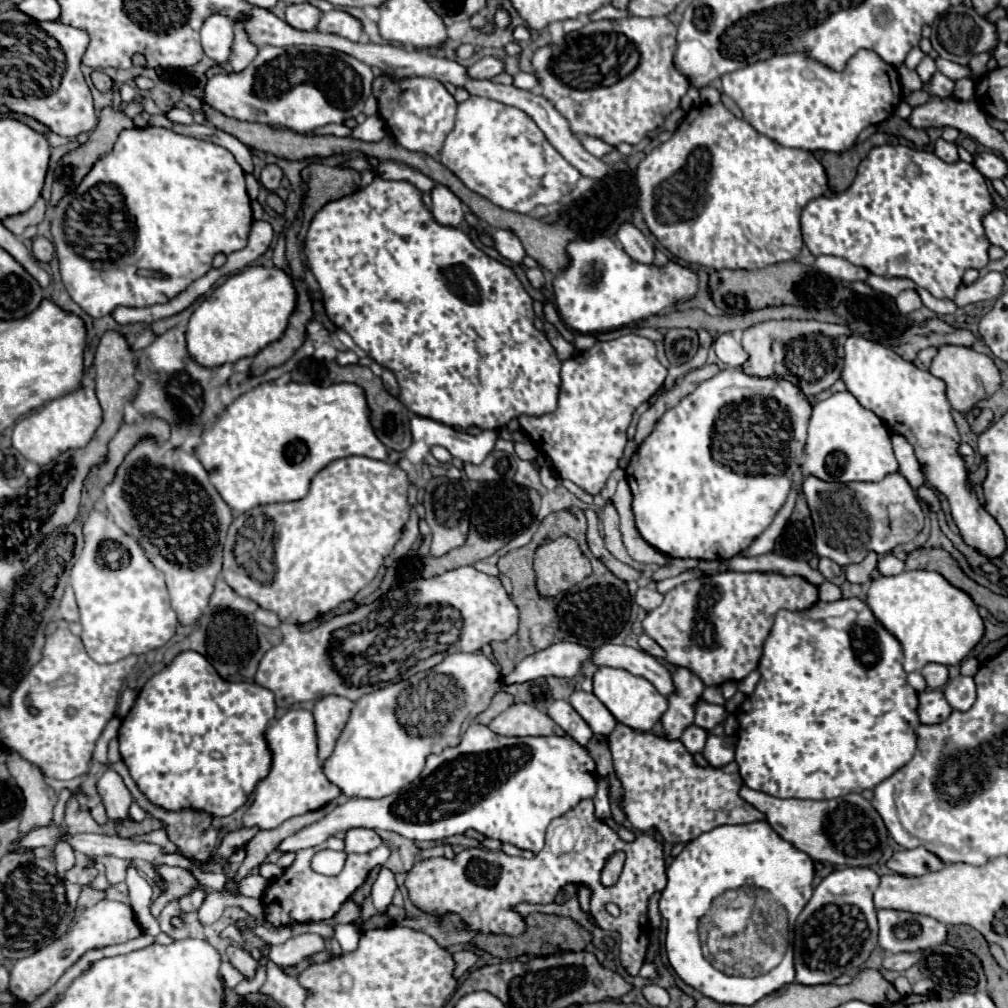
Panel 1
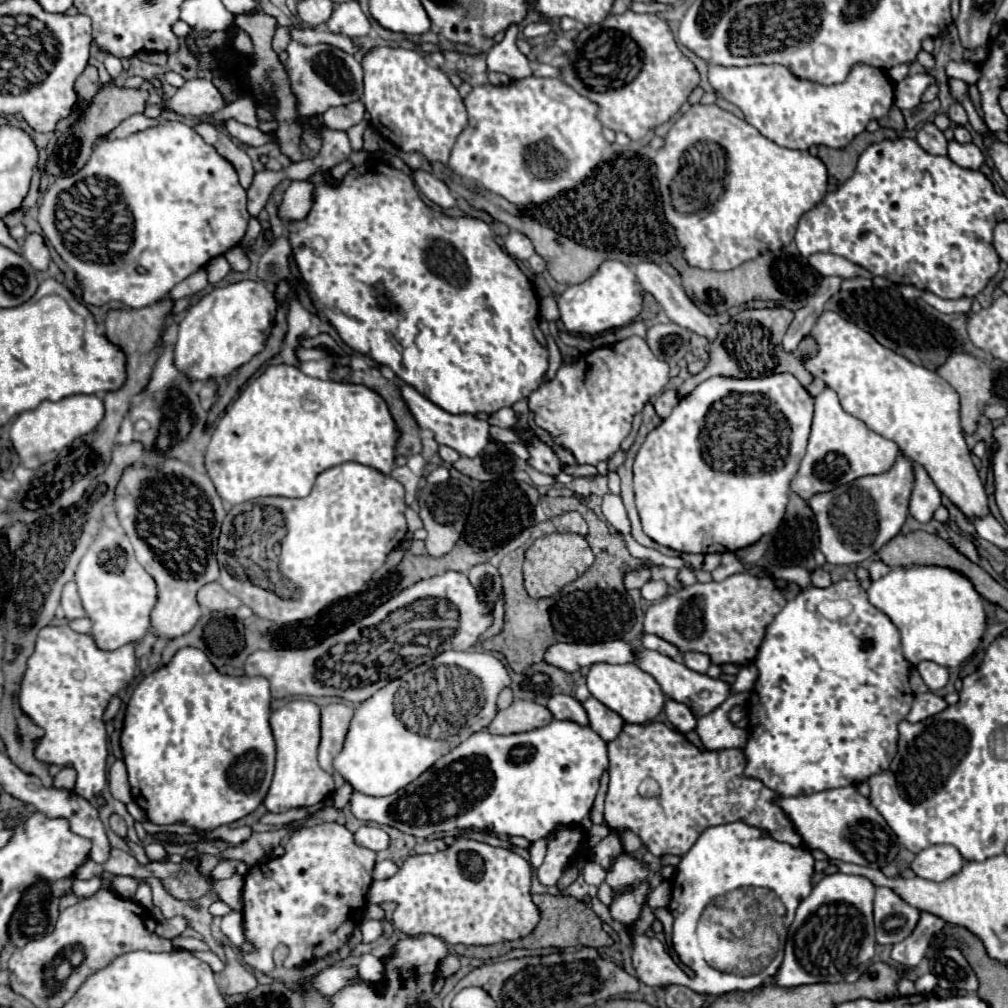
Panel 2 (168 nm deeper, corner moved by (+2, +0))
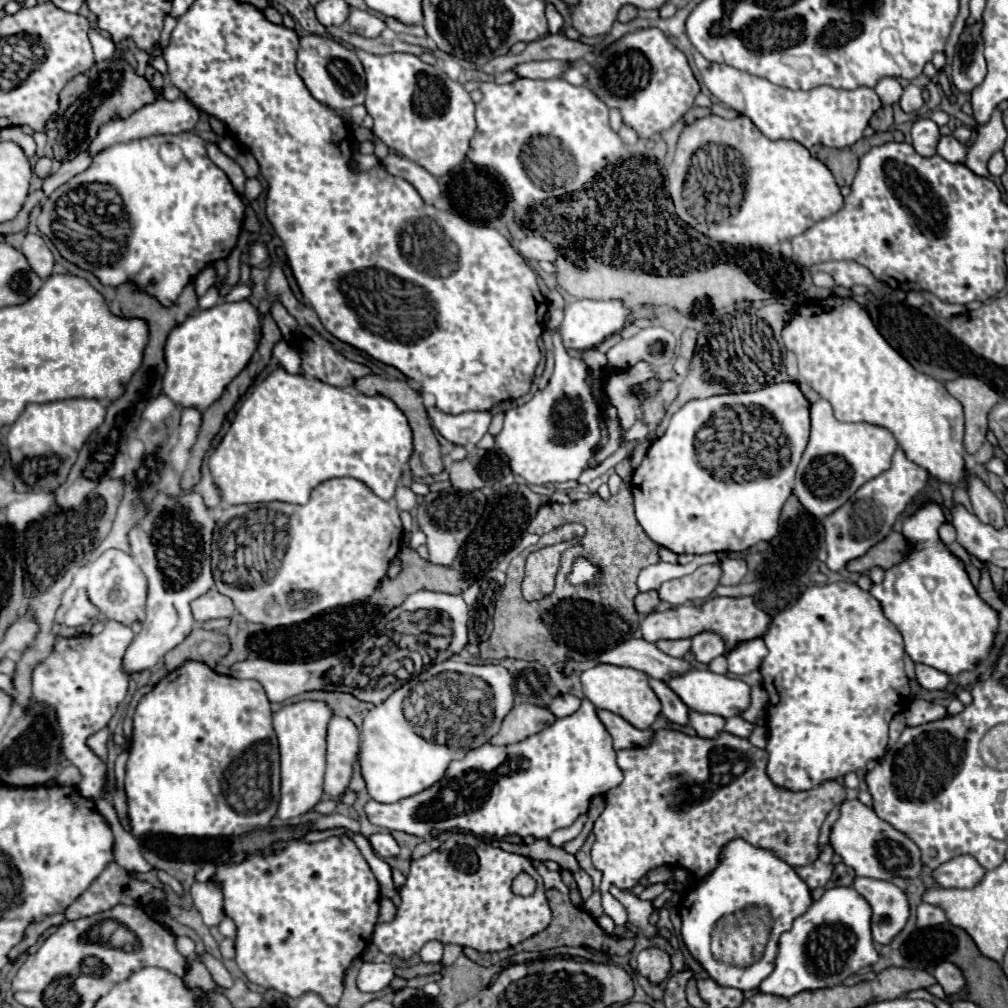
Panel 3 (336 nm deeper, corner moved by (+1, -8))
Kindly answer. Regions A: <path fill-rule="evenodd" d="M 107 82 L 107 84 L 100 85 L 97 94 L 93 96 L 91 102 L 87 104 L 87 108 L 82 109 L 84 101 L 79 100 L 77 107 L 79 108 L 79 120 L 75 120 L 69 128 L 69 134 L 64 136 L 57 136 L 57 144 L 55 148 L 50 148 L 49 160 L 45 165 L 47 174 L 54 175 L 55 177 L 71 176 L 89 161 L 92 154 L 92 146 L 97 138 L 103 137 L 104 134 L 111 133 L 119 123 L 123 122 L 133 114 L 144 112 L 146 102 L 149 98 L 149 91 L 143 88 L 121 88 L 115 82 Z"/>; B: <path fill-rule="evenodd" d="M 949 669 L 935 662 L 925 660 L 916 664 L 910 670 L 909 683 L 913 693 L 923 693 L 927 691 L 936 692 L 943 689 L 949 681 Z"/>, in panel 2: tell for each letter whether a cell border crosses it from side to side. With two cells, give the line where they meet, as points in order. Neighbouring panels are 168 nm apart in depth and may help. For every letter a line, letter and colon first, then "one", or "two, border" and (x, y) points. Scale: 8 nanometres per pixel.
A: one
B: two, border (915, 666), (922, 681), (929, 690)

